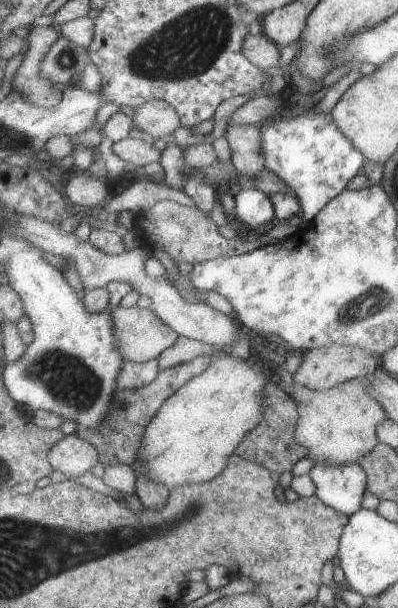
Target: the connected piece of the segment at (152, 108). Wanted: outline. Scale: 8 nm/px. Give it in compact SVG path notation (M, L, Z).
M149 101L134 109L134 125L150 134L156 142L163 143L182 126L178 111L166 101Z

